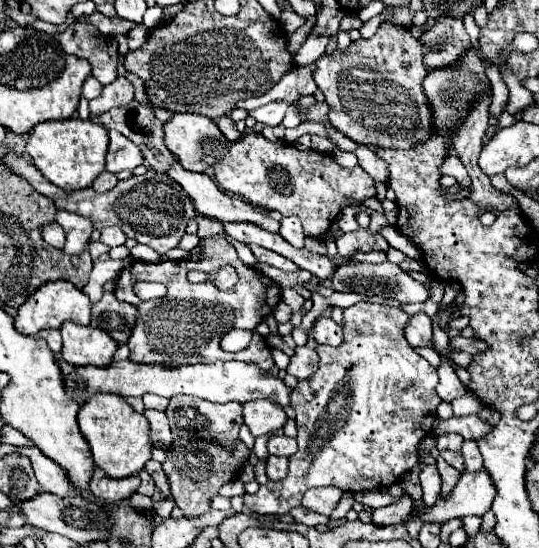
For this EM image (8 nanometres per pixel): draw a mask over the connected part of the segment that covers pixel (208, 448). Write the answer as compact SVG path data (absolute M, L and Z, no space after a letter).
M182 437L176 439L168 447L168 457L162 463L162 467L164 467L164 473L168 475L174 503L184 511L184 517L192 519L210 511L212 509L210 499L218 495L218 489L224 483L230 483L232 479L236 479L238 467L242 467L242 463L246 463L248 457L250 457L250 449L240 439L232 441L232 449L224 445L216 445L214 441L200 443L200 441L190 441Z

